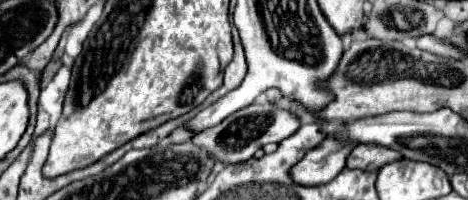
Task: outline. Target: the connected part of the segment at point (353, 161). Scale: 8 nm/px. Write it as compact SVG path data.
M367 143L367 145L357 145L349 157L347 157L347 167L349 169L363 169L363 171L377 171L385 163L391 163L395 159L401 159L401 155L393 149L387 149L383 145Z

